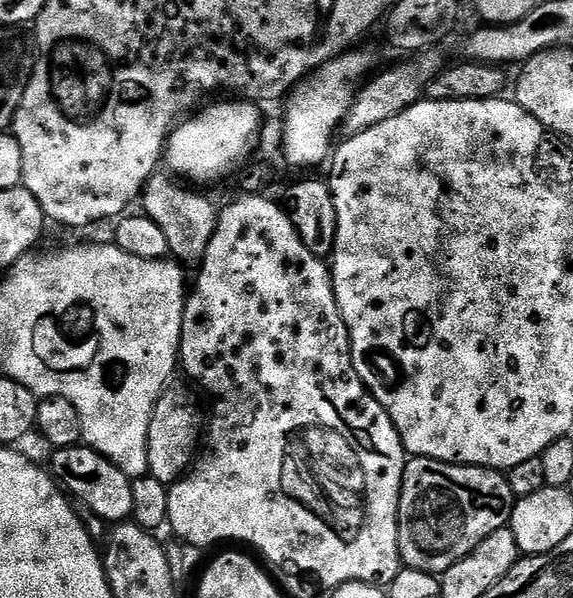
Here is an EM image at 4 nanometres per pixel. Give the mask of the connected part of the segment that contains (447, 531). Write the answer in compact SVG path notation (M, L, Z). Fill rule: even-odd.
M411 458L402 478L398 514L403 564L431 573L446 571L460 557L472 553L488 533L496 533L496 529L509 524L515 498L501 471Z

